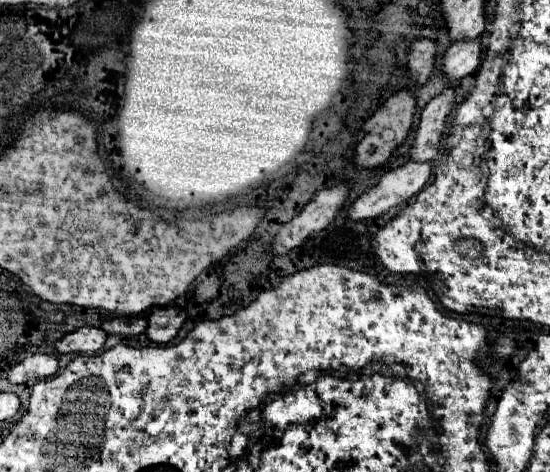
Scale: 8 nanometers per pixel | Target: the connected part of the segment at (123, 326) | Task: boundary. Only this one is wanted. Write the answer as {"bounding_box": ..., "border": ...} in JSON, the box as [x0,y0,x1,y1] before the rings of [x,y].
{"bounding_box":[101,316,147,336],"border":[[[121,316],[103,322],[101,326],[107,334],[121,334],[121,336],[133,336],[141,334],[147,328],[147,320],[143,316]]]}

